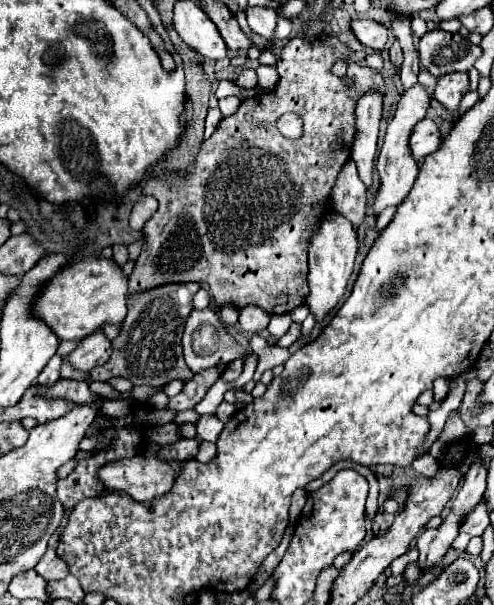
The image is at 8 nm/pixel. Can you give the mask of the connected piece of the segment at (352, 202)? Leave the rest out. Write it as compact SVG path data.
M354 161L346 163L346 167L342 167L342 171L336 179L336 185L334 185L334 191L332 191L332 207L342 217L346 215L346 219L350 219L350 223L354 227L364 223L364 217L366 217L366 187L358 177Z

